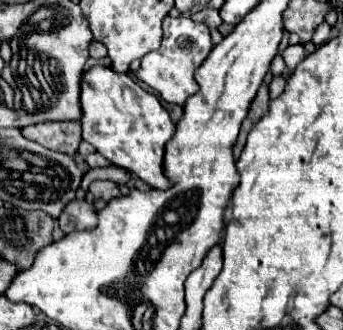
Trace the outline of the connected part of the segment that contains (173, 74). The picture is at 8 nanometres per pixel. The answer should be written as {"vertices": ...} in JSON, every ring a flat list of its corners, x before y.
{"vertices":[[167,16,163,20,163,42,161,48,155,52,149,52,141,58,141,68,137,70,137,76,159,92,159,96,165,102,183,104,189,96,197,92,197,82,193,78,197,66,209,56,209,50,213,50,209,28,201,22,193,22,189,16,171,18]]}

